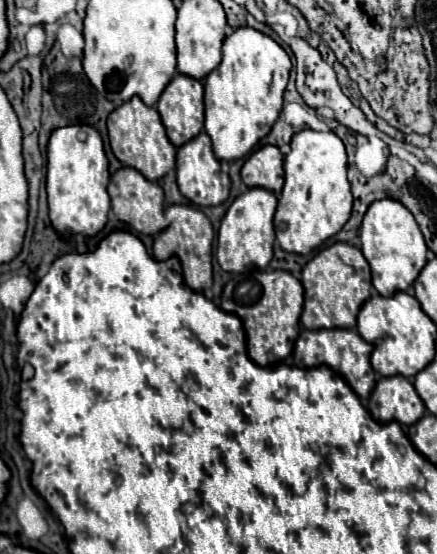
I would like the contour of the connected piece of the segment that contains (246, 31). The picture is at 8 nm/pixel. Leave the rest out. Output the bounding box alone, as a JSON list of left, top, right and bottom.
[205,26,291,160]

